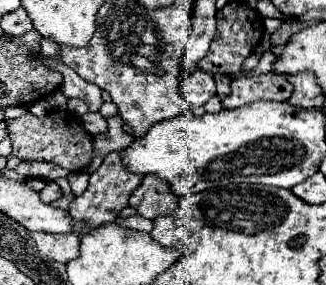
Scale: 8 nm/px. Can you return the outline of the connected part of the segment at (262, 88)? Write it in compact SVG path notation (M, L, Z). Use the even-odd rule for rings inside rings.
M274 71L258 77L234 77L230 89L230 95L222 101L226 109L236 109L260 99L284 101L292 95L292 83L284 75L278 75Z

